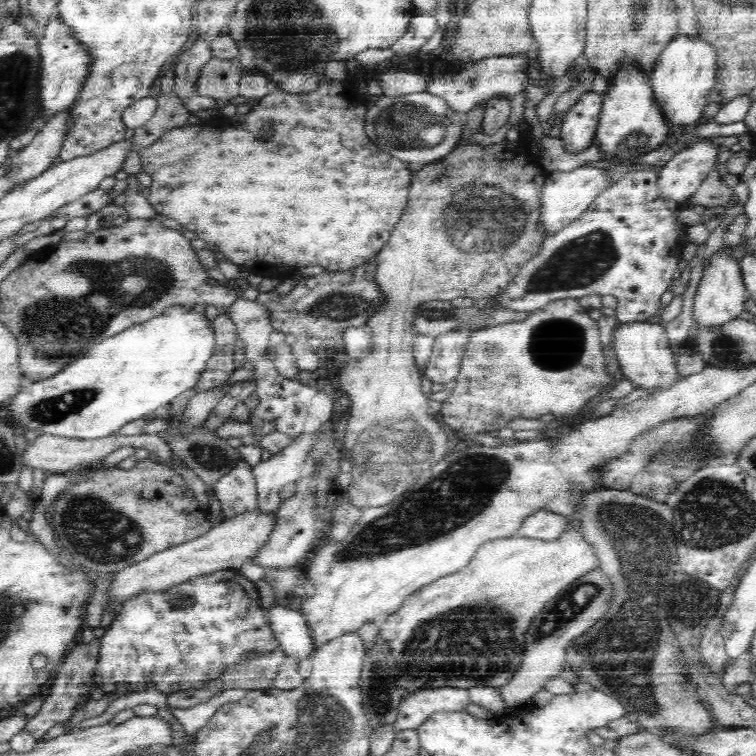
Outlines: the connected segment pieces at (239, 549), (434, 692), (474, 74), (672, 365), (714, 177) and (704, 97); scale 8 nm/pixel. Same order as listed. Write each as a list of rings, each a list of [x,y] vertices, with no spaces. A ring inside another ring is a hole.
[[[280,507],[270,512],[258,508],[246,510],[237,516],[214,524],[194,540],[165,548],[132,566],[123,568],[118,576],[114,576],[108,604],[112,602],[122,604],[127,596],[142,589],[165,589],[170,585],[182,583],[186,579],[220,569],[239,570],[244,564],[256,560],[260,552],[271,542],[272,534],[279,523],[279,510]]]
[[[444,686],[414,692],[400,701],[395,718],[396,728],[418,728],[434,714],[464,712],[468,704],[472,704],[469,688]]]
[[[540,48],[487,56],[470,63],[468,68],[452,78],[428,80],[425,84],[425,90],[434,96],[442,97],[452,109],[464,114],[475,108],[480,102],[488,100],[492,95],[498,93],[515,94],[526,90],[526,86],[531,81],[530,70],[536,62],[539,62],[538,56],[540,56]]]
[[[651,319],[646,321],[637,320],[618,323],[616,328],[612,331],[612,338],[614,338],[612,342],[612,352],[618,361],[619,376],[630,380],[634,383],[634,387],[668,388],[668,386],[676,384],[676,380],[678,380],[678,374],[676,371],[676,354],[670,352],[670,349],[667,347],[665,328],[662,324],[658,324],[658,321]]]
[[[714,168],[708,172],[701,183],[689,194],[689,205],[700,204],[705,208],[712,206],[729,206],[734,191],[722,183],[719,172]]]
[[[676,34],[658,56],[652,69],[652,87],[663,108],[664,116],[670,122],[671,129],[678,126],[692,126],[704,119],[702,110],[709,100],[709,92],[714,84],[718,72],[718,49],[716,45],[696,34]]]

